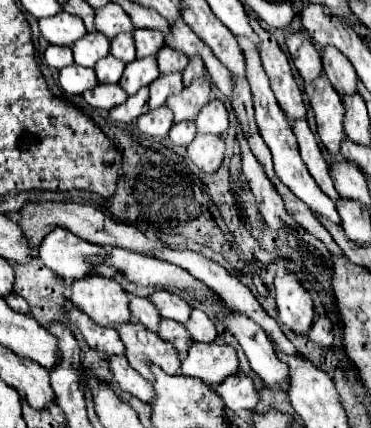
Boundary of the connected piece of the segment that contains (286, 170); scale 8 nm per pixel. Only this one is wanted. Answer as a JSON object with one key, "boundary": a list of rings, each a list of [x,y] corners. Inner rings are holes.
{"boundary":[[[238,39],[238,45],[240,49],[244,51],[244,59],[246,59],[246,69],[248,69],[248,83],[252,87],[252,97],[254,97],[254,111],[256,111],[256,123],[258,123],[258,129],[260,129],[260,135],[262,139],[266,141],[266,145],[270,147],[272,151],[272,157],[274,157],[274,171],[276,171],[276,177],[298,197],[302,199],[314,215],[322,217],[322,219],[328,219],[336,225],[342,225],[340,221],[340,215],[336,213],[336,205],[332,205],[332,201],[328,201],[328,197],[324,197],[324,193],[318,189],[316,181],[312,181],[312,175],[308,173],[302,157],[300,157],[300,151],[298,151],[298,145],[296,145],[296,137],[294,137],[294,131],[292,127],[288,125],[288,119],[284,117],[284,113],[280,113],[280,107],[276,105],[276,97],[268,85],[268,77],[262,69],[262,63],[260,63],[260,55],[256,49],[252,49],[252,45],[248,45],[248,41],[244,39]]]}

